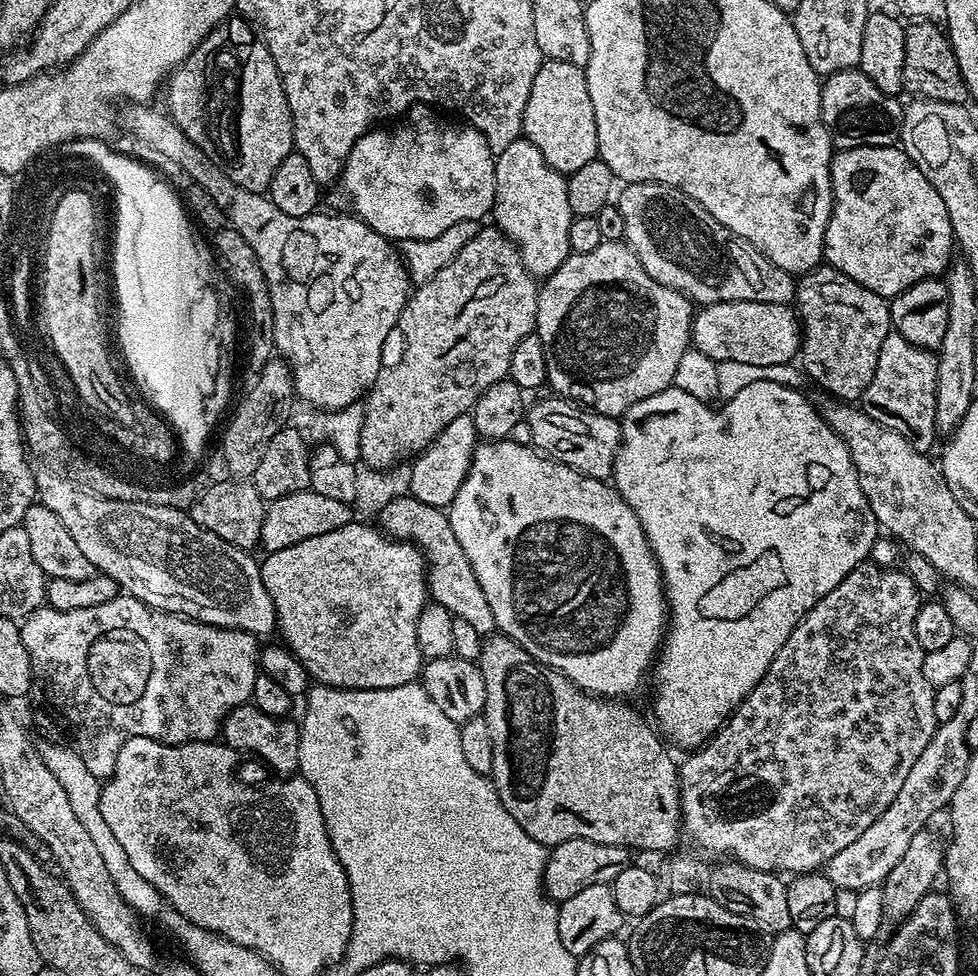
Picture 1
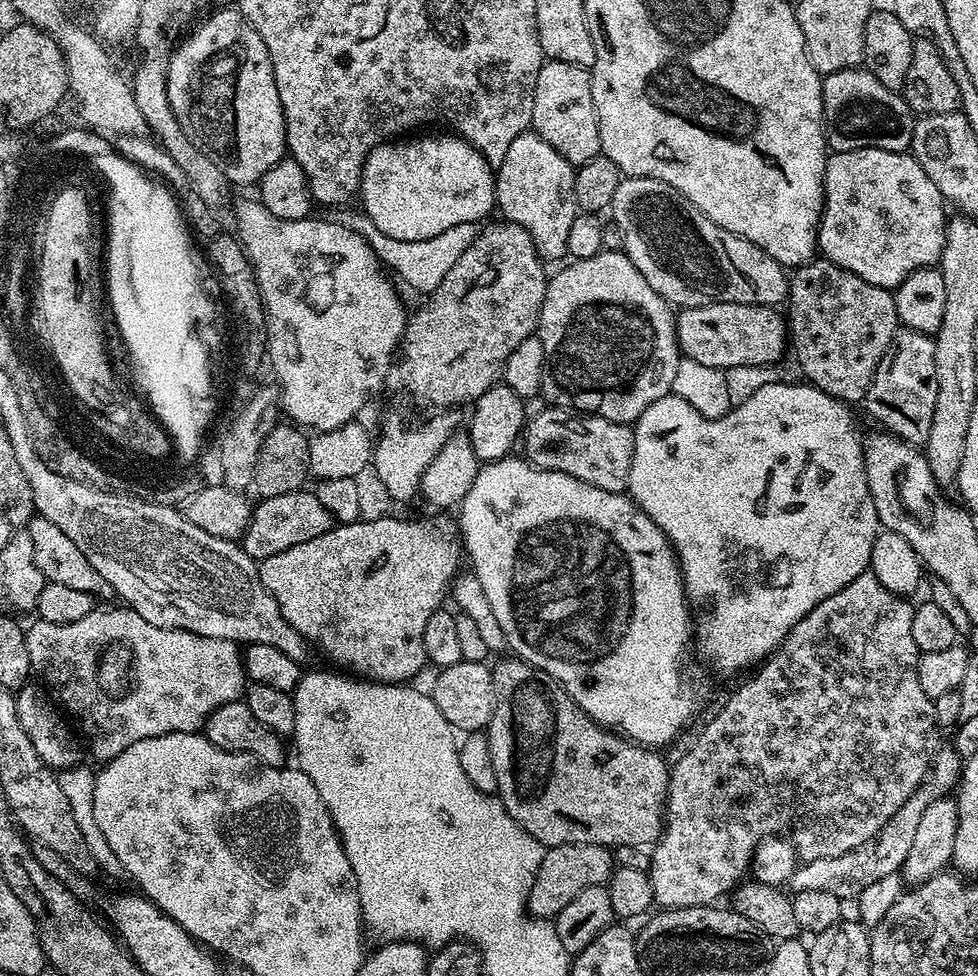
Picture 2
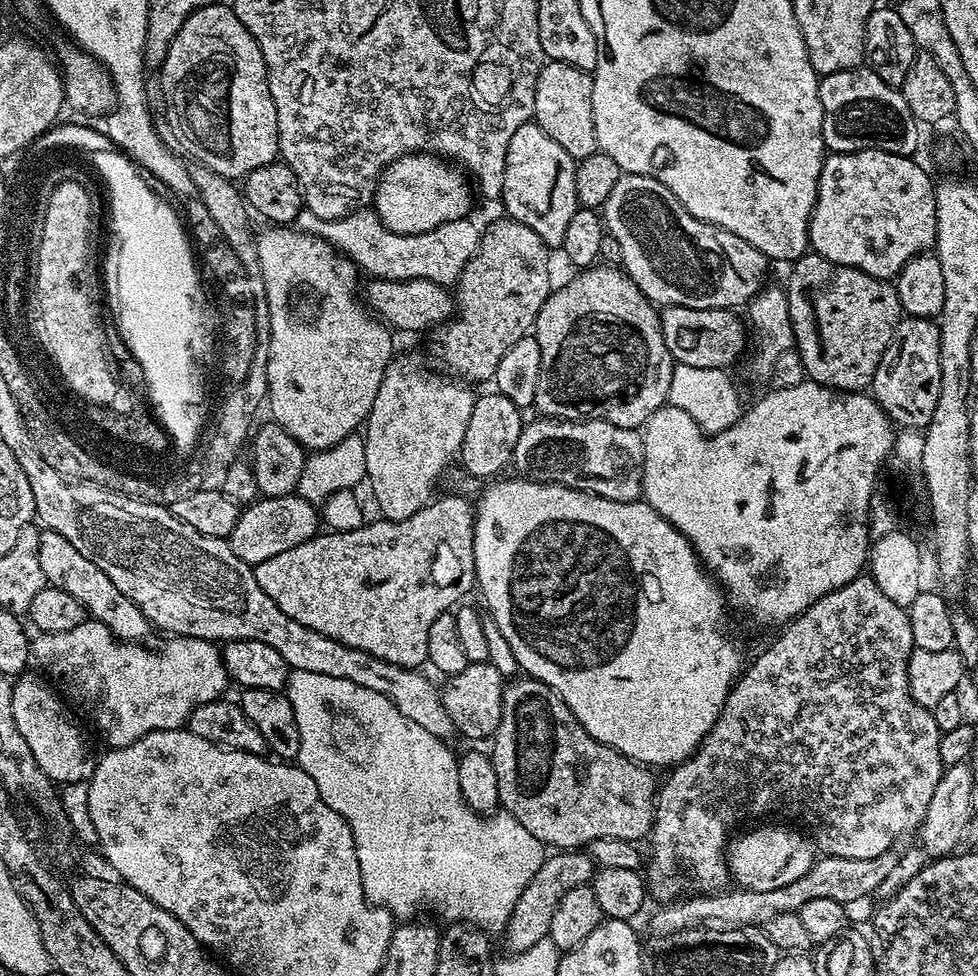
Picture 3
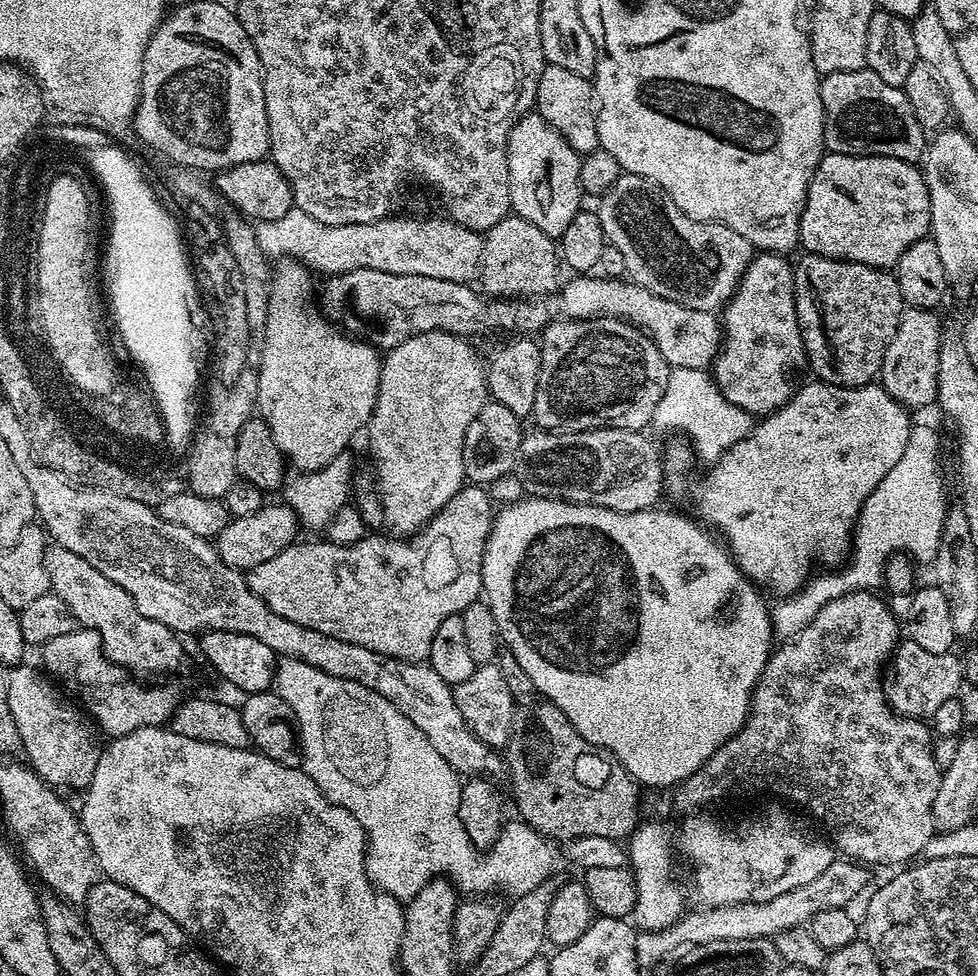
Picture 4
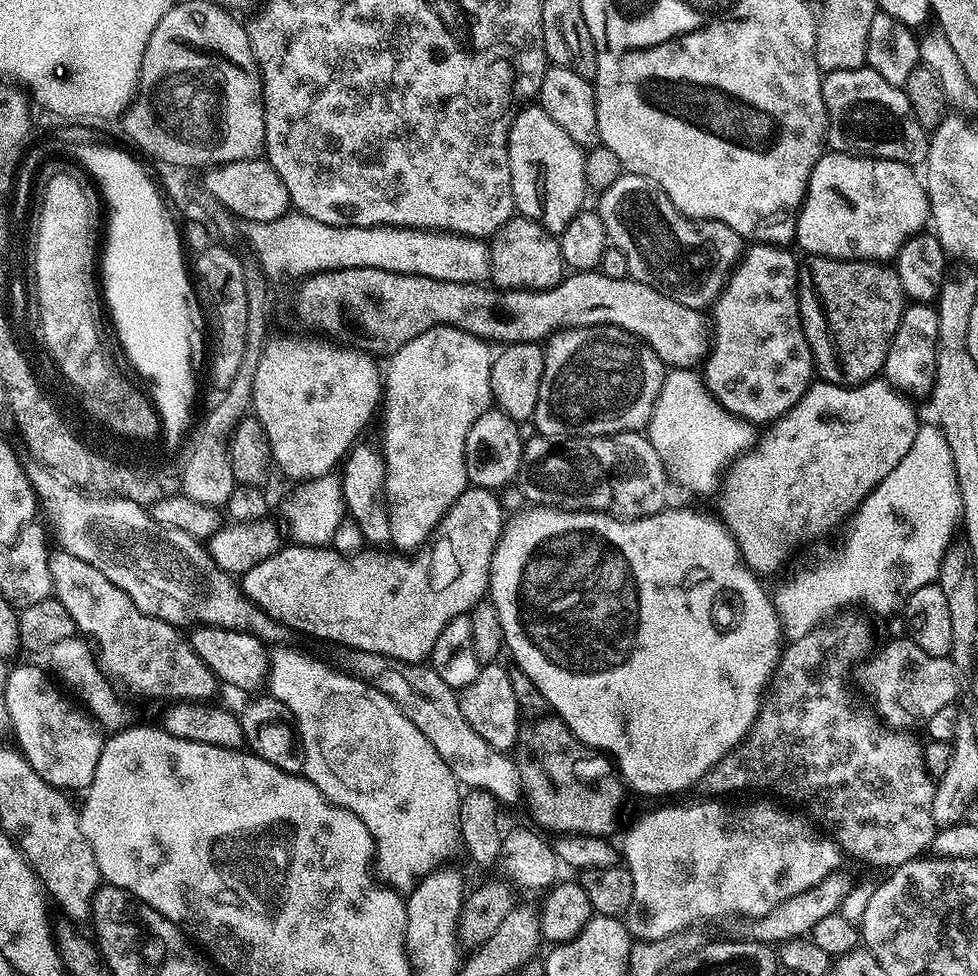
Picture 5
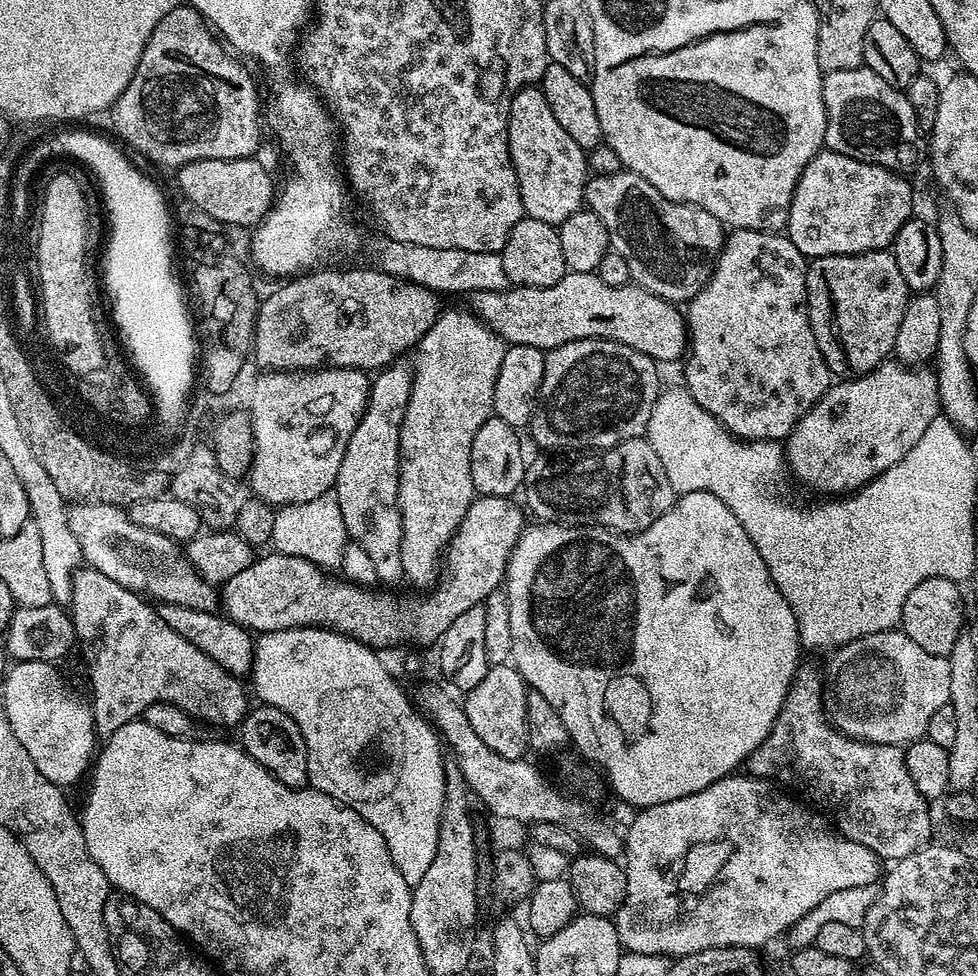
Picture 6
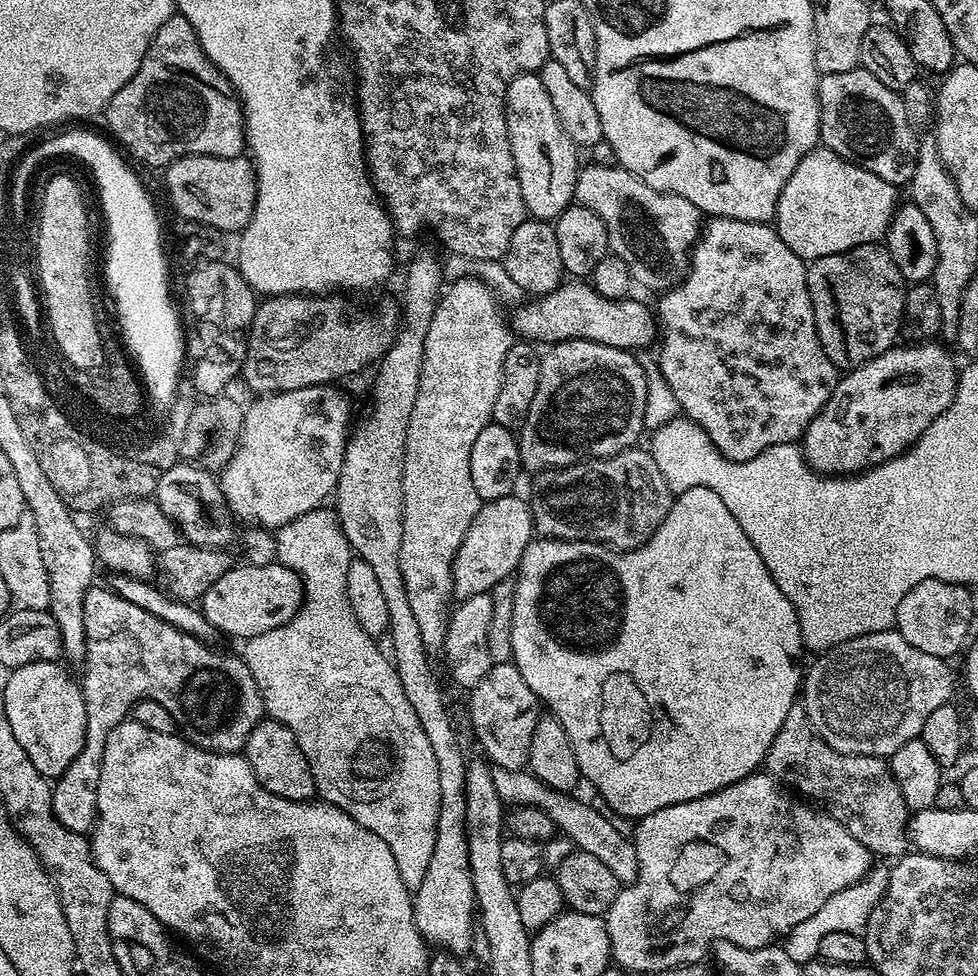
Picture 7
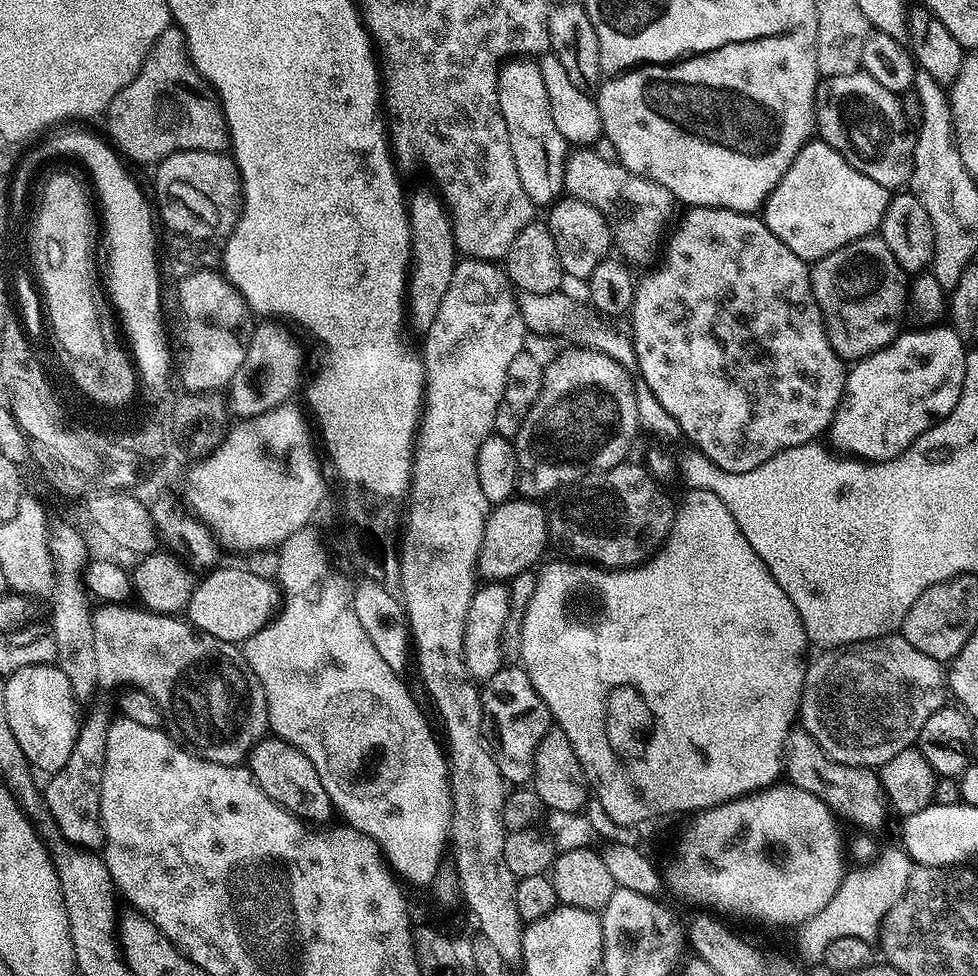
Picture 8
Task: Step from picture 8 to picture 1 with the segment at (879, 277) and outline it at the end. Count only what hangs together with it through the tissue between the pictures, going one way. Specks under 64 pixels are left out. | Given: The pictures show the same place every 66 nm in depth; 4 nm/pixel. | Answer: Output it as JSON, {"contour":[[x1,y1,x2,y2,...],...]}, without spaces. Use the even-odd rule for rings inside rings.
{"contour":[[821,266,803,273,796,280,794,307,800,318,801,330,798,364,821,388,821,393,845,402,859,401,866,386,870,386,870,378,874,378,874,370,878,370,878,350,882,350,882,342,886,342,889,332,893,331,889,301,874,294,874,290,866,290,866,286,858,286,858,282,854,282,854,278,846,278,842,270]]}

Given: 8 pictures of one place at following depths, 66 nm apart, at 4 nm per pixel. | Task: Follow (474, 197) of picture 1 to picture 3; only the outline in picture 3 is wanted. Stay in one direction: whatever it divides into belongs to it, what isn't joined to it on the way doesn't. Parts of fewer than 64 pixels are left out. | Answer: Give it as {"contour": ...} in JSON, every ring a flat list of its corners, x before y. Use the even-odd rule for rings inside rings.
{"contour":[[412,152,398,157,380,175,374,209,381,223,394,234,422,234,443,223,467,217,472,208,472,192,474,196,469,177,455,163,433,156,431,152]]}

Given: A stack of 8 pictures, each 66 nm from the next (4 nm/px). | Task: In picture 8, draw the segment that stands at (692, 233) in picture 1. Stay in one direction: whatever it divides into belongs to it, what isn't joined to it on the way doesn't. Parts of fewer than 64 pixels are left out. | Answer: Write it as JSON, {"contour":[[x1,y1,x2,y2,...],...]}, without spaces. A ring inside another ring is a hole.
{"contour":[[576,150,569,155,564,167,564,192,571,199,590,202,590,206,594,206,594,210,598,210,602,218,606,218,612,231,615,251,629,265,657,263,662,252,660,235,667,230,668,223,669,228,673,223,674,198,670,190,666,190,666,186,658,186,658,182,647,176,634,175,619,162,605,162,591,150]]}

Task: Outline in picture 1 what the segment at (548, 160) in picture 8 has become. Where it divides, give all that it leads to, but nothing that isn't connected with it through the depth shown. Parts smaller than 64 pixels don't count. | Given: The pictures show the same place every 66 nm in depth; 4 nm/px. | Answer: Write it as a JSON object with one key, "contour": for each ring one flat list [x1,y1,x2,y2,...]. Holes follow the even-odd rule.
{"contour":[[523,138,510,142,496,156,496,201,490,216,495,227,506,233,520,252,530,275,552,276,570,254,570,198,566,198,565,173,554,170,542,158,538,146]]}

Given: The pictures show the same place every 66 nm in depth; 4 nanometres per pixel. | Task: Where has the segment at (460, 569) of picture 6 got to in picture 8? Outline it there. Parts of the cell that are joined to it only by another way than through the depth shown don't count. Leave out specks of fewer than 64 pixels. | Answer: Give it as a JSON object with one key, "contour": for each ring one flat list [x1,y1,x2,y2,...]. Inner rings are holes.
{"contour":[[532,498,505,500,489,511,484,522,480,553,476,558,479,575,484,575,483,579,488,582,511,581,514,576,529,571,541,559,544,543,549,543,549,540,548,515,543,503],[213,567,205,575,209,576,197,583,188,603,186,616,197,633,239,645,252,636,259,636,260,631,270,623,281,607,282,593,276,580,258,578,258,574,250,574,247,567,220,567]]}

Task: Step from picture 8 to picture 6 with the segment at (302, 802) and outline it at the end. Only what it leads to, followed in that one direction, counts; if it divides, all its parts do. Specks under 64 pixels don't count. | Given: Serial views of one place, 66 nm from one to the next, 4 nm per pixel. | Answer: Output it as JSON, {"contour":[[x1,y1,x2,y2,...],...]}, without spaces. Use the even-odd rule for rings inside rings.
{"contour":[[269,704,253,707,238,726,240,732,239,747,247,752,258,766,262,766,278,782,291,788,302,788,309,783,308,779,308,751,306,742,302,738,302,730,298,730,298,722,290,718,282,708,275,708]]}

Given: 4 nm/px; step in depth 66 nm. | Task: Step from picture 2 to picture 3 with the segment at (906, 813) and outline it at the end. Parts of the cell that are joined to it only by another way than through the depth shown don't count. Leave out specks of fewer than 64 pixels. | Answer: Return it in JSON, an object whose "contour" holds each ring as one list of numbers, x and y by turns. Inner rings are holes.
{"contour":[[895,851,883,852,878,858,838,858,837,856,821,855,819,859,813,863,810,870,806,870,806,874,802,874,802,878,798,878,798,882,790,882,790,886,779,888,778,890,770,890,769,892,749,892,746,888,739,886,733,887,731,890,721,890,711,894,698,894,689,898,682,898,677,902,669,903,660,912,656,913,650,926,653,935,668,935,670,933,678,933,684,929,703,927,710,925,720,929,738,929,746,927,757,927,767,925,772,916,776,916,779,912,799,913,801,906,806,902,810,902,813,898,834,898,834,902,839,904,852,904,854,898,862,898,863,896,872,896,875,888,880,888,884,884,884,879,891,874,896,868]]}

